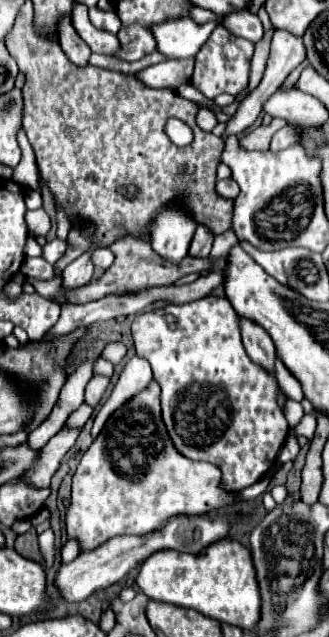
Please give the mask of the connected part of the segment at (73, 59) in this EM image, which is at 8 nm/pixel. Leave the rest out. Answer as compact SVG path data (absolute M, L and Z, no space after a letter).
M66 17L60 25L60 47L66 53L66 57L70 59L70 63L74 63L76 67L86 67L88 59L90 59L90 49L88 45L78 37L78 33L74 31L70 17Z

